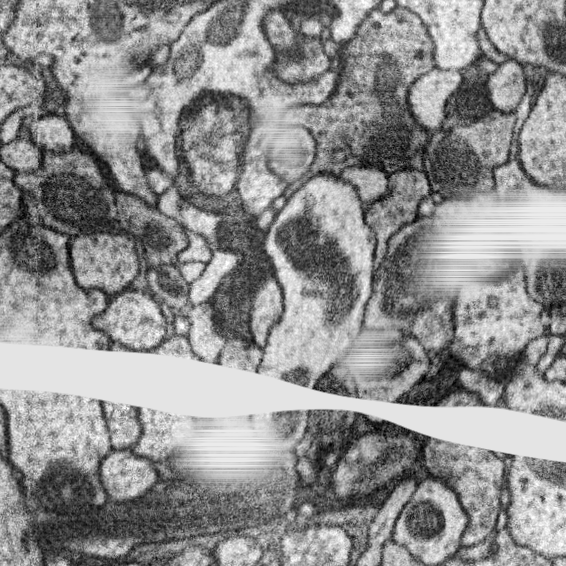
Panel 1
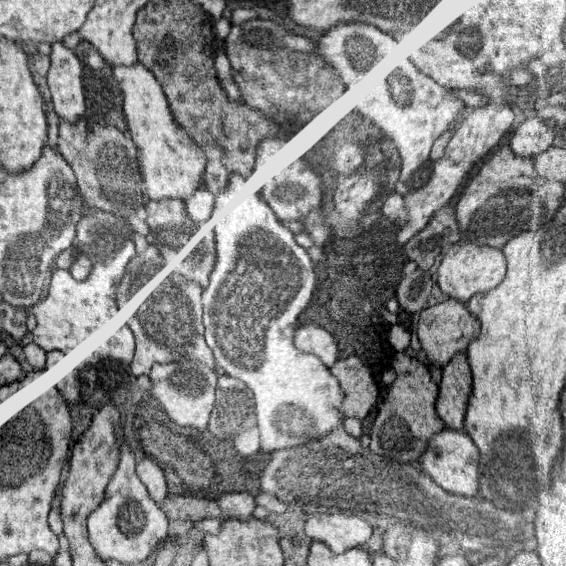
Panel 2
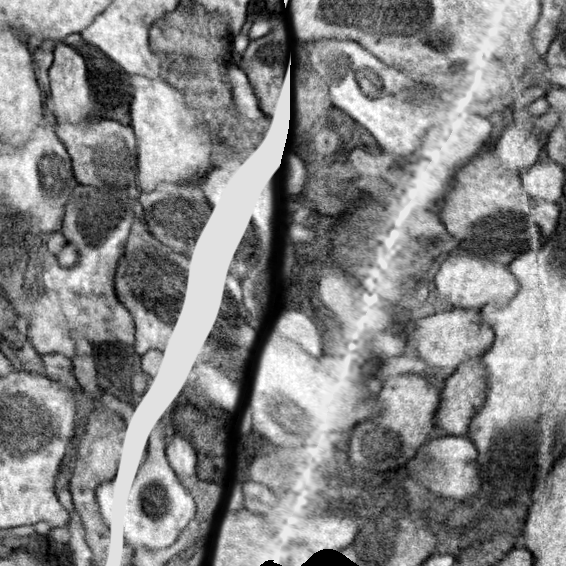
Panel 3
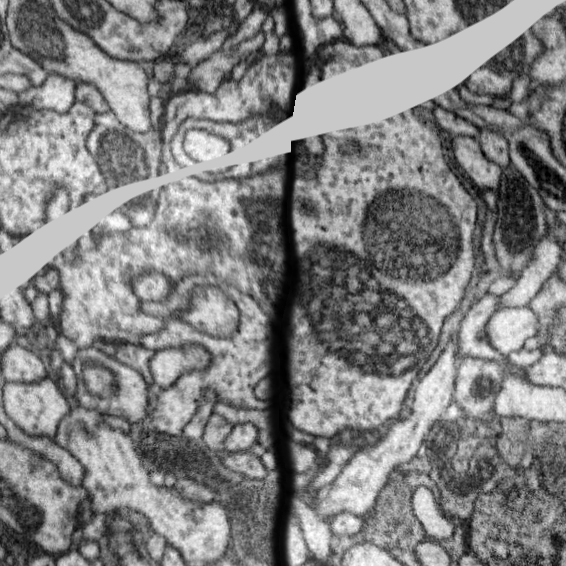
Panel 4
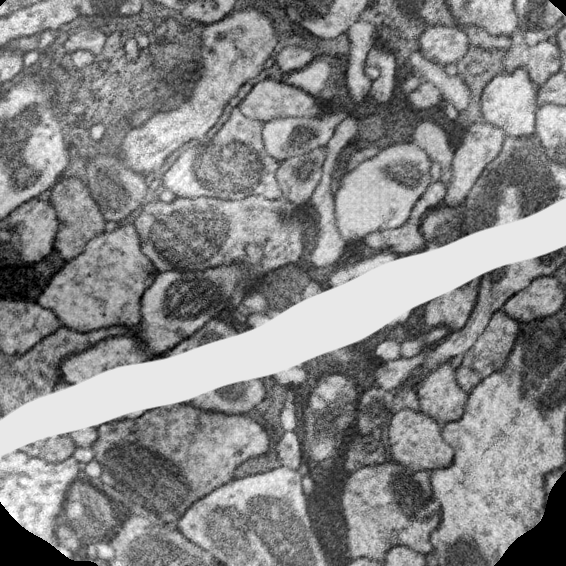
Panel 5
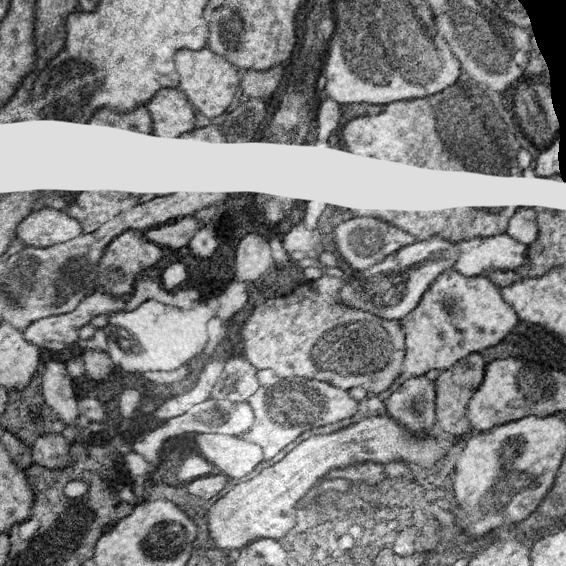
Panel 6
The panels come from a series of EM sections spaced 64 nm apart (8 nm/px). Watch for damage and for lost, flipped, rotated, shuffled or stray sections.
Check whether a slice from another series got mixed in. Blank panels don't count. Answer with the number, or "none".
4

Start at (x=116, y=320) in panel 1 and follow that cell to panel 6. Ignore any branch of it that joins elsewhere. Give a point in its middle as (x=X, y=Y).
(x=170, y=110)

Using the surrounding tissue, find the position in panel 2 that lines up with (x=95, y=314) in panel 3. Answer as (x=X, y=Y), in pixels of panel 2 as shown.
(x=97, y=320)

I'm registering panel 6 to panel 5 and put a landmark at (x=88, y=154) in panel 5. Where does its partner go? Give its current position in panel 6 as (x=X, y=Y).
(x=427, y=457)

